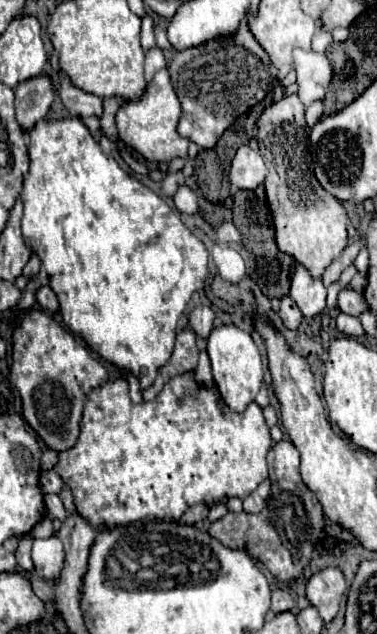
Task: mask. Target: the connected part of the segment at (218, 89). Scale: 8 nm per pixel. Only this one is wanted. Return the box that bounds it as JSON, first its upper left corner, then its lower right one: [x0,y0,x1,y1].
[168,19,278,149]

